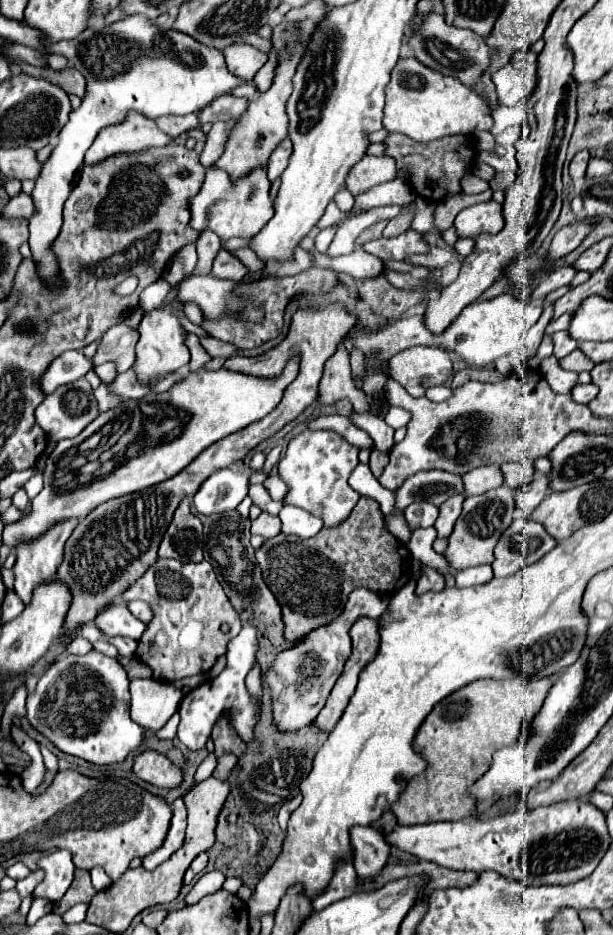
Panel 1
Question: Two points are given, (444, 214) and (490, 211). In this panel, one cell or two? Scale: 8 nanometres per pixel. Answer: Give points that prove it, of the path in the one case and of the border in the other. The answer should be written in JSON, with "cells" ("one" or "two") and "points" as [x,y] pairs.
{"cells":"two","points":[[454,226],[455,217],[465,207],[492,200]]}

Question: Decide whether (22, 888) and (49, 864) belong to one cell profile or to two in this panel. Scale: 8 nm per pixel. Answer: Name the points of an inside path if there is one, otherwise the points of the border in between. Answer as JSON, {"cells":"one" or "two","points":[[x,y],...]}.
{"cells":"two","points":[[32,896],[35,887],[43,880],[44,877],[43,871],[39,870]]}

